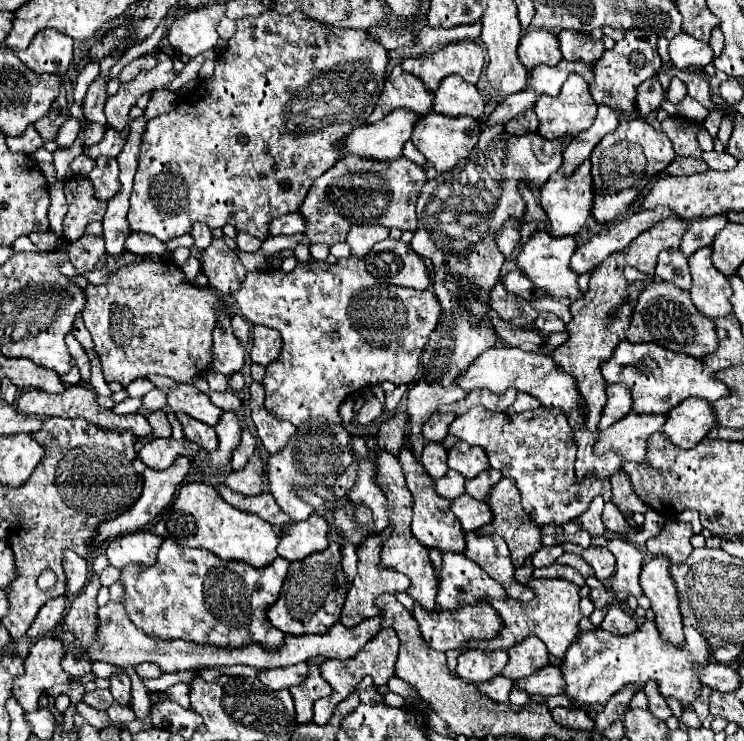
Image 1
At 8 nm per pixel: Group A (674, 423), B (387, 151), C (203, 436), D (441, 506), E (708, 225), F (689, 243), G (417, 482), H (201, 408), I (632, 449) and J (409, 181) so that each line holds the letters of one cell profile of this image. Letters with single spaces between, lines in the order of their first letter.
A
B
C
D G
E F
H
I
J

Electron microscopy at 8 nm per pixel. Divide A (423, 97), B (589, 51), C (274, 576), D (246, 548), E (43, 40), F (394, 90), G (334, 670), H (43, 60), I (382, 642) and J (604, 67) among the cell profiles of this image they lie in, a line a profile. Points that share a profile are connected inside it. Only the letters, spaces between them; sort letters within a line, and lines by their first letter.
A F
B
C
D
E H
G I
J

